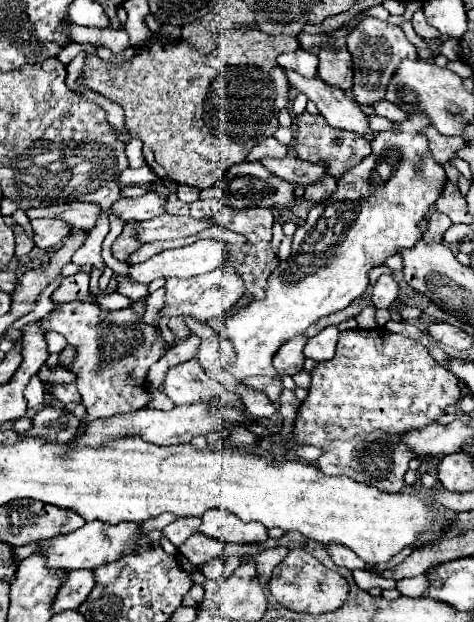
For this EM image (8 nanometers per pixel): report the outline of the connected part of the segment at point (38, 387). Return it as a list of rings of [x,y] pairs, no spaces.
[[[37,374],[25,386],[25,394],[29,394],[29,408],[39,408],[43,404],[43,386],[45,384]]]

